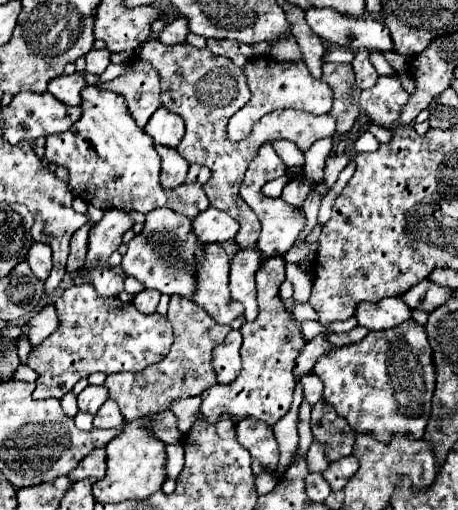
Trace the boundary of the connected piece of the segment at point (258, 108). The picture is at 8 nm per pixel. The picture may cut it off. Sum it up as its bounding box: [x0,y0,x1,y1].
[228,55,332,141]

